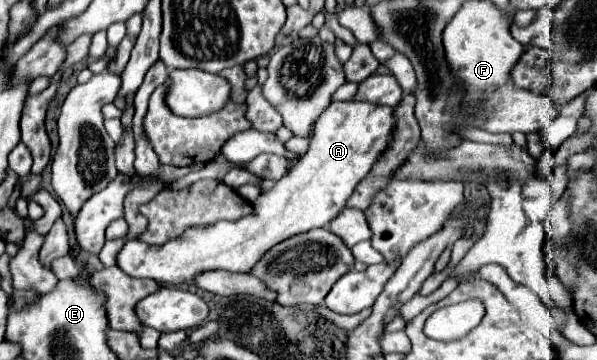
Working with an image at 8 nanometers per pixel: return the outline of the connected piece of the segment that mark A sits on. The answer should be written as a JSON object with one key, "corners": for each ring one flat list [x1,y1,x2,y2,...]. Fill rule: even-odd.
{"corners":[[332,102,316,120,314,138,300,162,268,192,254,202,254,214,234,222,216,222,208,228,188,228,178,240,162,246,130,240,116,254,116,266,132,278,152,278,166,286,190,284,194,274,204,270,250,272,252,266,276,242,324,228,336,218,354,186,362,182,384,152,394,130,394,110,368,102]]}

